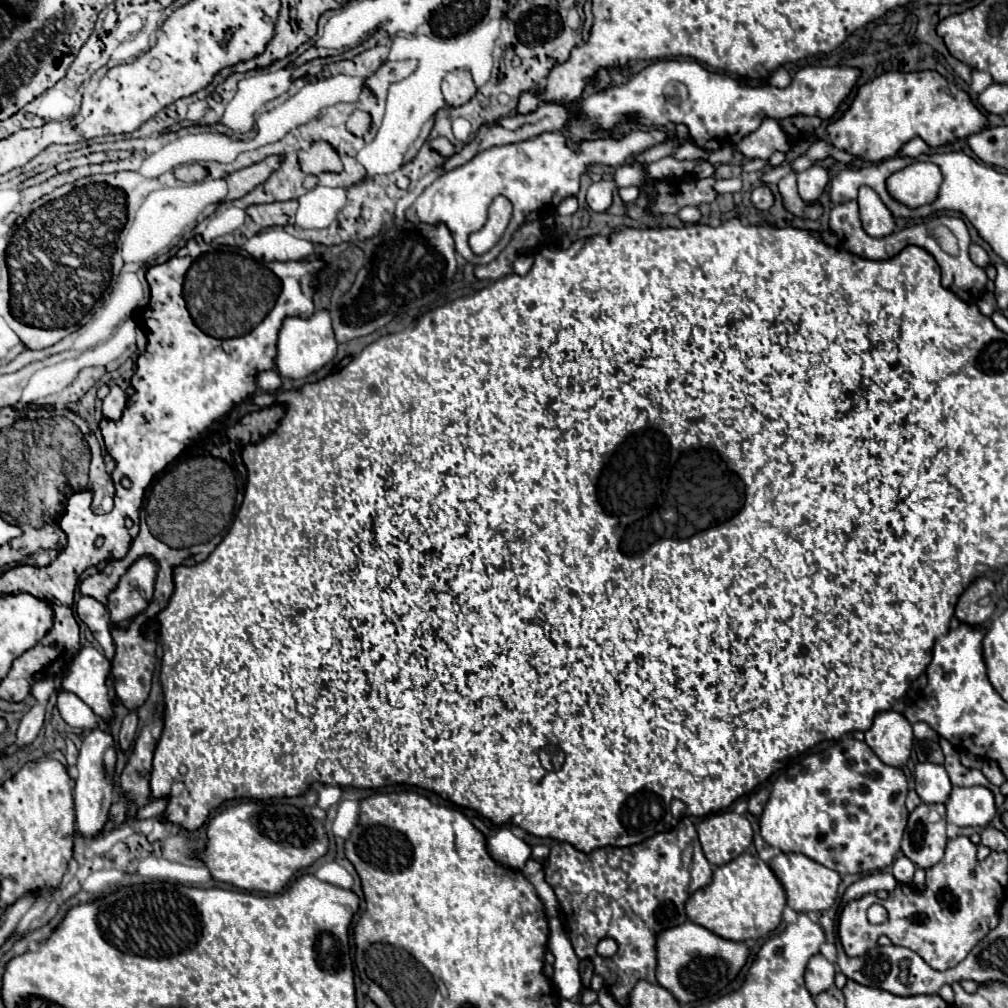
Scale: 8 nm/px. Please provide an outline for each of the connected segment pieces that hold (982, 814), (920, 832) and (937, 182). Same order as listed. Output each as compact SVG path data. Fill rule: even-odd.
M983 786L953 788L947 802L947 822L955 826L987 826L995 814L995 796Z
M921 804L909 814L909 824L903 836L901 850L919 868L931 868L943 858L945 836L945 806ZM931 812L939 814L939 820L931 820Z
M915 162L889 178L889 192L909 208L929 204L941 186L941 170L929 162Z

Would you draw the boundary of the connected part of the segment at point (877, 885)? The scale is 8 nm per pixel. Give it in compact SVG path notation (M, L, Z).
M880 870L875 871L877 873L868 874L865 878L859 878L857 882L853 882L845 894L843 894L843 902L849 902L857 896L863 896L863 894L874 893L880 890L887 891L888 893L897 886L898 882L895 880L893 874L889 874L888 871Z

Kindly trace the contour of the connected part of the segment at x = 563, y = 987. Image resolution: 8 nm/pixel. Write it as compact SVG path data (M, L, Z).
M549 920L549 950L555 956L555 974L553 982L557 984L559 996L567 1000L575 1000L581 994L581 976L579 976L579 958L569 944L567 934L559 920Z

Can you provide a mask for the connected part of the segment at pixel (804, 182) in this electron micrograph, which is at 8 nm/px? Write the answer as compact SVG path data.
M811 166L803 172L799 172L797 184L799 184L801 198L807 200L807 202L813 202L813 200L819 200L825 194L825 188L829 184L829 174L821 166Z

